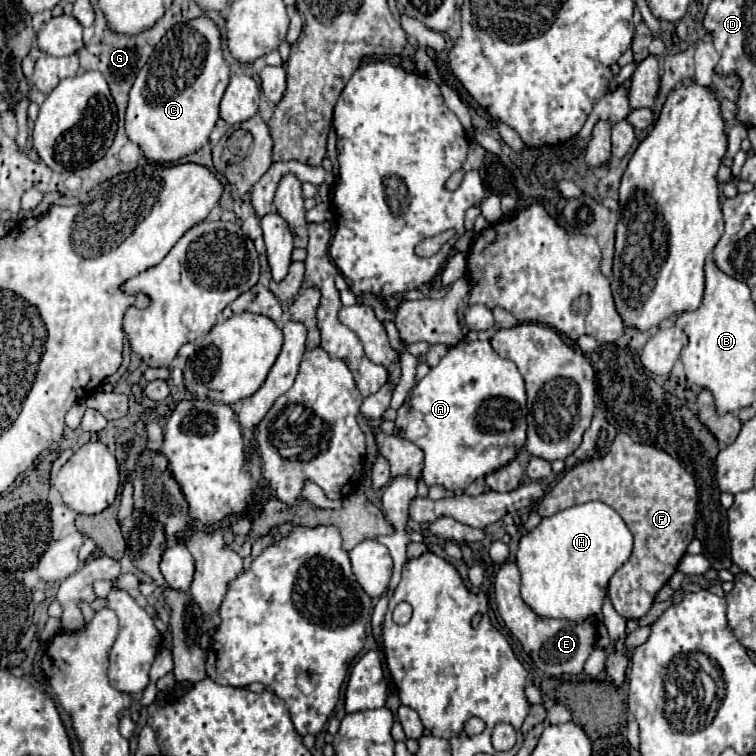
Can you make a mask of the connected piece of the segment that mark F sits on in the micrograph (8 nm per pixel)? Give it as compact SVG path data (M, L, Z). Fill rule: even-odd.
M618 434L608 456L578 462L548 490L544 500L538 502L536 512L540 518L548 518L560 510L592 500L600 500L614 508L634 536L632 556L616 576L612 576L608 598L620 616L626 620L638 620L648 614L658 590L676 572L690 540L694 538L698 502L696 480L666 452L636 444L630 436Z

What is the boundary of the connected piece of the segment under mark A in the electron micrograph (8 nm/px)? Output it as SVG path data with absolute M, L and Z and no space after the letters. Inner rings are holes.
M474 340L450 346L438 366L434 366L414 386L410 400L398 408L394 424L400 438L410 440L424 452L420 480L424 480L426 486L442 486L456 492L516 460L520 448L526 444L526 414L524 378L520 376L516 364L500 358L488 340Z

